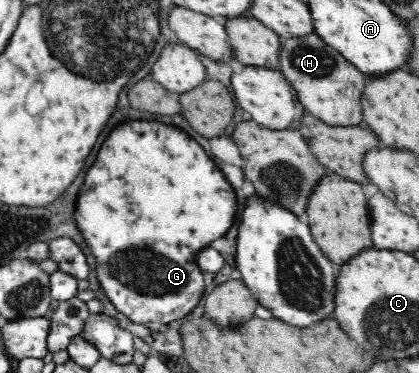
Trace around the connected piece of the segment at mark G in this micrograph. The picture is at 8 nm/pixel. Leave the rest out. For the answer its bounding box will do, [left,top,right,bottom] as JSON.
[73,119,237,324]

